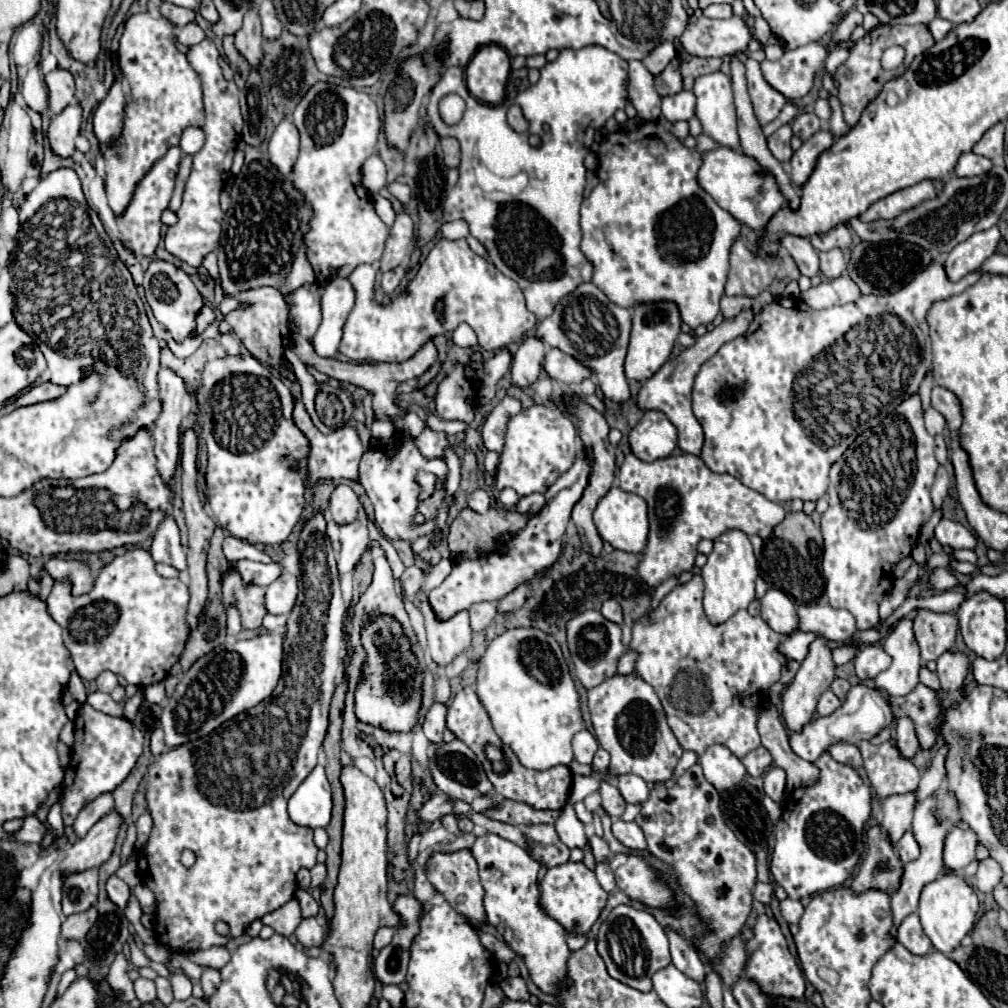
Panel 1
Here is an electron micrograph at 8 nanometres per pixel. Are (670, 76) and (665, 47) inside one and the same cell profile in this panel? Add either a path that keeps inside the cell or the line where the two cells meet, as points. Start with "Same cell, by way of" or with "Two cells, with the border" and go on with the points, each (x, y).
Two cells, with the border (653, 75), (662, 72), (662, 70), (664, 70), (664, 68), (666, 68), (666, 66), (672, 61), (672, 58), (678, 53)

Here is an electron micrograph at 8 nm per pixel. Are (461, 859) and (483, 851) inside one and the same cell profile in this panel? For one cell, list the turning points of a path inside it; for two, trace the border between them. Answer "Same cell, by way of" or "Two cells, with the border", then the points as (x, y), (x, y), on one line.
Two cells, with the border (471, 849), (478, 865), (481, 885), (485, 890), (484, 908), (488, 923)

